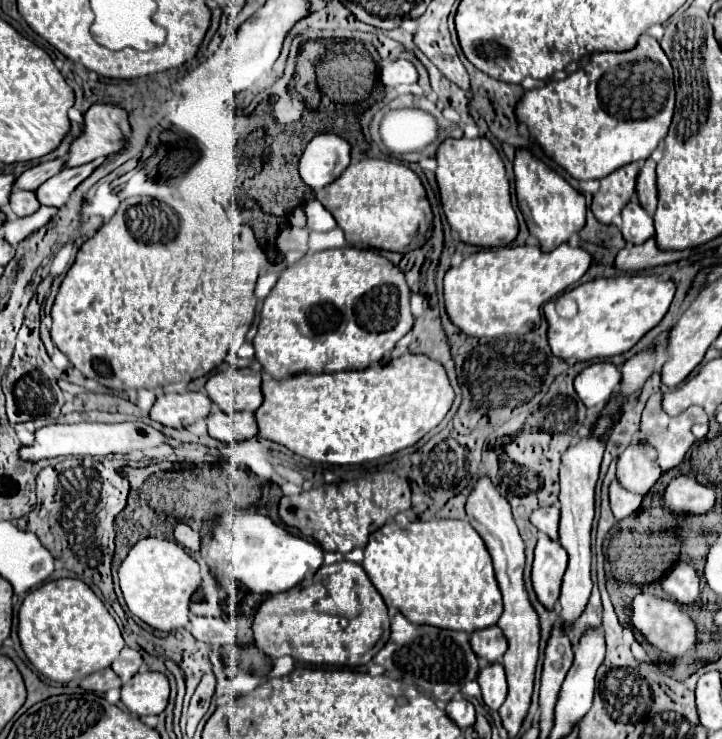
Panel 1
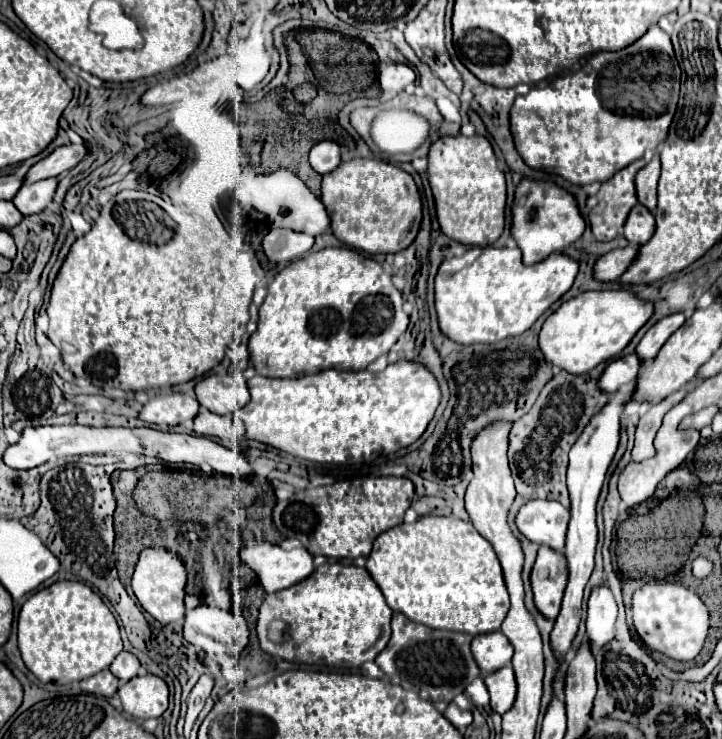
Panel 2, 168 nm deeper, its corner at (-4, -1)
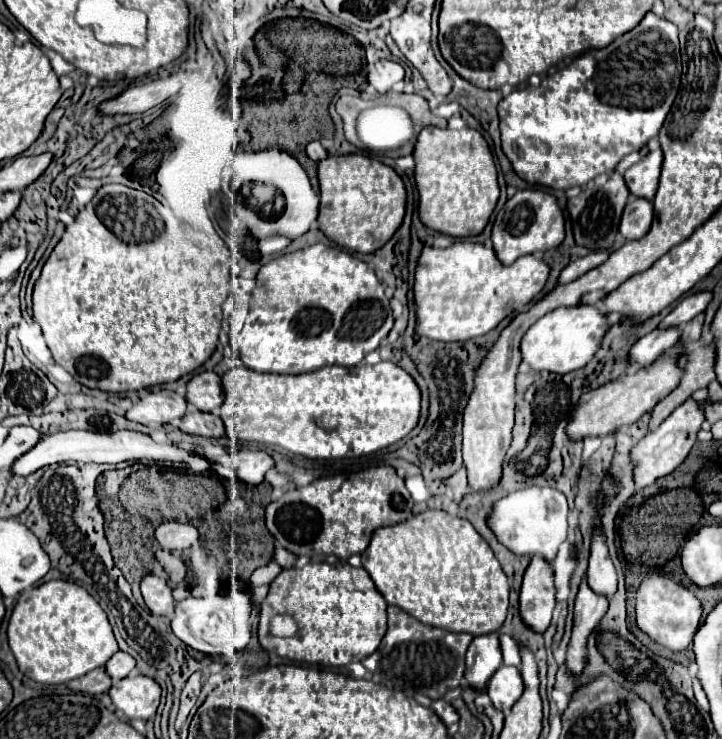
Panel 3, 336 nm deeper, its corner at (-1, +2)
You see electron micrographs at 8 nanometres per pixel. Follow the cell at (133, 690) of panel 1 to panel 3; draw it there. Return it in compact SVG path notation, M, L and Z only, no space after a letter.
M127 676L111 686L109 696L115 708L123 710L127 718L149 720L151 716L155 716L155 710L159 706L161 686L149 676Z

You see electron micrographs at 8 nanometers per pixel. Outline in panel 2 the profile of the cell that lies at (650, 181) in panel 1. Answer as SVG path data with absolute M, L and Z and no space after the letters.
M654 153L654 157L638 171L636 175L636 195L642 205L646 205L652 213L656 211L656 187L660 179L660 157Z

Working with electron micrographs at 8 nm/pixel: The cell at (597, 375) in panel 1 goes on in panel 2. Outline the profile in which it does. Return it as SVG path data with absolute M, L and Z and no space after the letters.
M636 353L612 359L600 377L600 389L608 395L614 393L620 385L632 383L640 371L640 357Z

